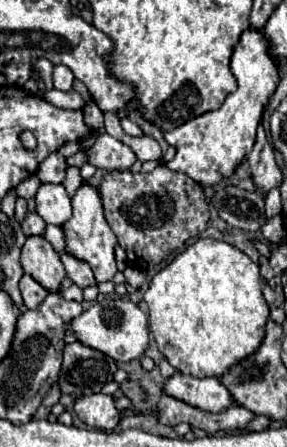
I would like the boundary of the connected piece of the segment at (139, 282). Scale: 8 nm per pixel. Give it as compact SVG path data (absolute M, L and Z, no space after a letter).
M127 267L125 271L123 271L123 275L125 275L125 279L127 279L127 283L133 287L133 289L139 289L139 287L143 287L145 285L145 275L139 271L139 269L133 269L133 267Z

